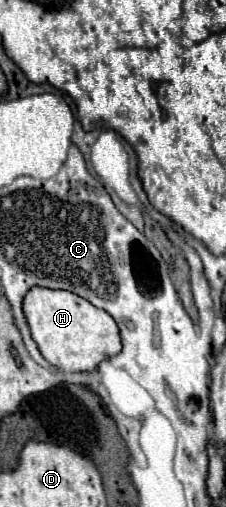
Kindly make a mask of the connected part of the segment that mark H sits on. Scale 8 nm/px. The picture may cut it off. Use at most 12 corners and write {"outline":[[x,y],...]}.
{"outline":[[34,287],[24,313],[44,359],[92,373],[122,351],[112,315]]}

